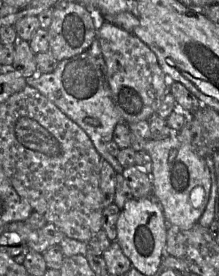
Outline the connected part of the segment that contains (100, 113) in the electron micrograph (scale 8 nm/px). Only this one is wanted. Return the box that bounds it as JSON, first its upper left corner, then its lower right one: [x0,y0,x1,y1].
[26,38,124,174]

